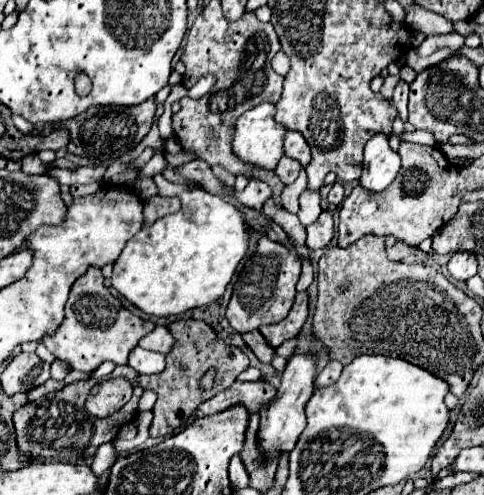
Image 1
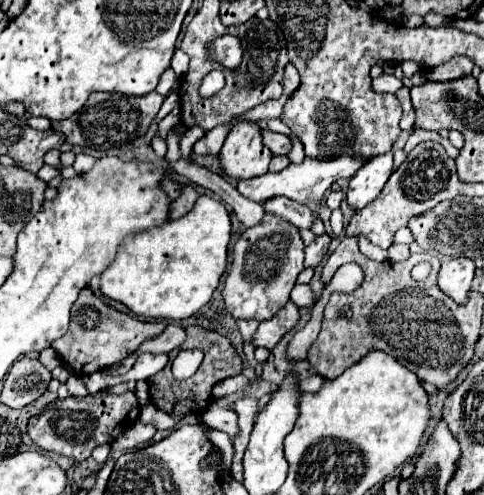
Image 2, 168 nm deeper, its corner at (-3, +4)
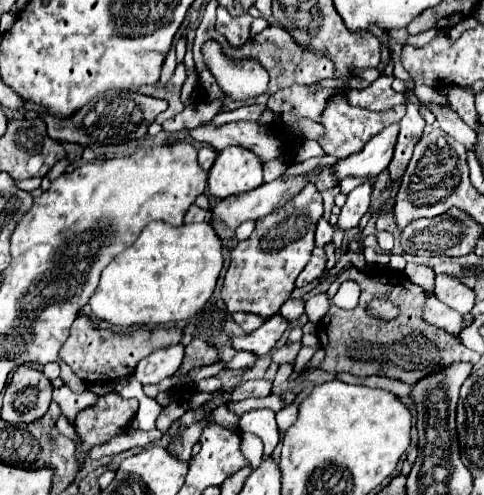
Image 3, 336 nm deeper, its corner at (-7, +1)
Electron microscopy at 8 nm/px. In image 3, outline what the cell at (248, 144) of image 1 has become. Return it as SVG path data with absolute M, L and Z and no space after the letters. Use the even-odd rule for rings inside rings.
M242 146L224 148L208 172L208 188L214 196L226 198L262 184L262 160Z

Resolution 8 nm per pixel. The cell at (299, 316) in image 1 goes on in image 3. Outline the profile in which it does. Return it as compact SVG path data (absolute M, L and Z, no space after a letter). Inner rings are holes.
M276 314L276 316L268 318L252 334L232 338L232 346L236 350L248 350L248 352L254 352L256 356L264 356L276 346L276 342L280 340L280 336L284 334L286 328L288 328L288 320L282 314Z

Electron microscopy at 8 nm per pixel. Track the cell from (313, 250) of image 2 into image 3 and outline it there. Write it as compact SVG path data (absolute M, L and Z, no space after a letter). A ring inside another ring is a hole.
M312 256L310 262L308 262L308 266L300 272L300 276L298 276L298 280L296 280L296 286L302 288L304 284L308 284L308 282L320 278L324 270L326 270L326 260L320 258L320 256Z

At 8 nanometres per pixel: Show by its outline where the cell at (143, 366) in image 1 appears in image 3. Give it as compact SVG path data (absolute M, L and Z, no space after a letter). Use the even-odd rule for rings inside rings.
M168 346L164 350L152 352L150 356L142 358L134 370L134 376L142 384L158 384L164 378L170 378L182 364L184 346Z

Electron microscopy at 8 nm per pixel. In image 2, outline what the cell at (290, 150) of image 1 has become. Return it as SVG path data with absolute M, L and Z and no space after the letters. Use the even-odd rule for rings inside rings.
M262 131L262 143L268 145L272 155L288 155L288 151L292 147L290 137L274 133L274 131Z

